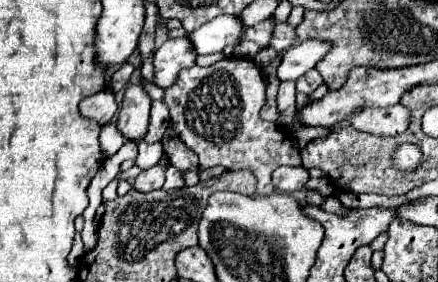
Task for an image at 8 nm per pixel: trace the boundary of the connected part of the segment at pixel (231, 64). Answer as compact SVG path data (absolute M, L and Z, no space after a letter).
M223 58L213 66L201 68L185 68L179 72L177 82L169 88L165 88L165 104L169 106L171 122L173 122L173 134L187 144L193 152L199 154L199 168L197 172L203 172L213 166L225 166L227 170L251 170L257 178L257 194L269 196L273 194L273 182L271 172L279 166L301 166L301 154L297 146L293 144L291 136L275 122L265 122L259 116L259 110L265 104L265 78L261 66L257 66L249 58Z

